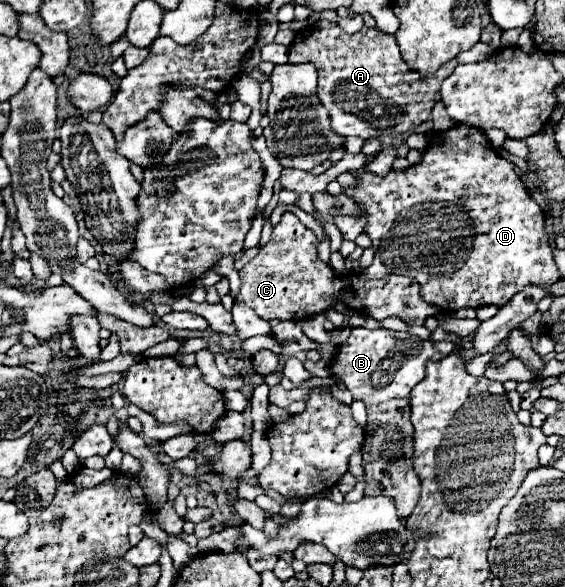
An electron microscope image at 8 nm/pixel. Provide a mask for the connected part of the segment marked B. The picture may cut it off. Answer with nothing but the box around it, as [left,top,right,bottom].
[333,328,449,406]

